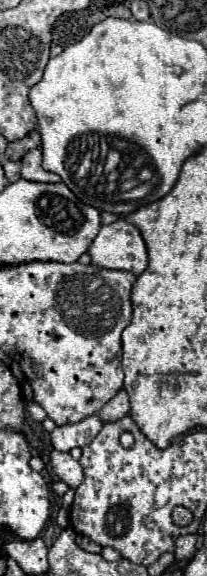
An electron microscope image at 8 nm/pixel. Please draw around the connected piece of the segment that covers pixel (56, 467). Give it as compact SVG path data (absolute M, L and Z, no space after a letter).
M52 450L50 452L50 466L52 466L52 472L62 480L66 482L70 488L76 488L84 474L82 474L82 466L78 464L78 460L74 460L68 452L58 452L58 450Z

